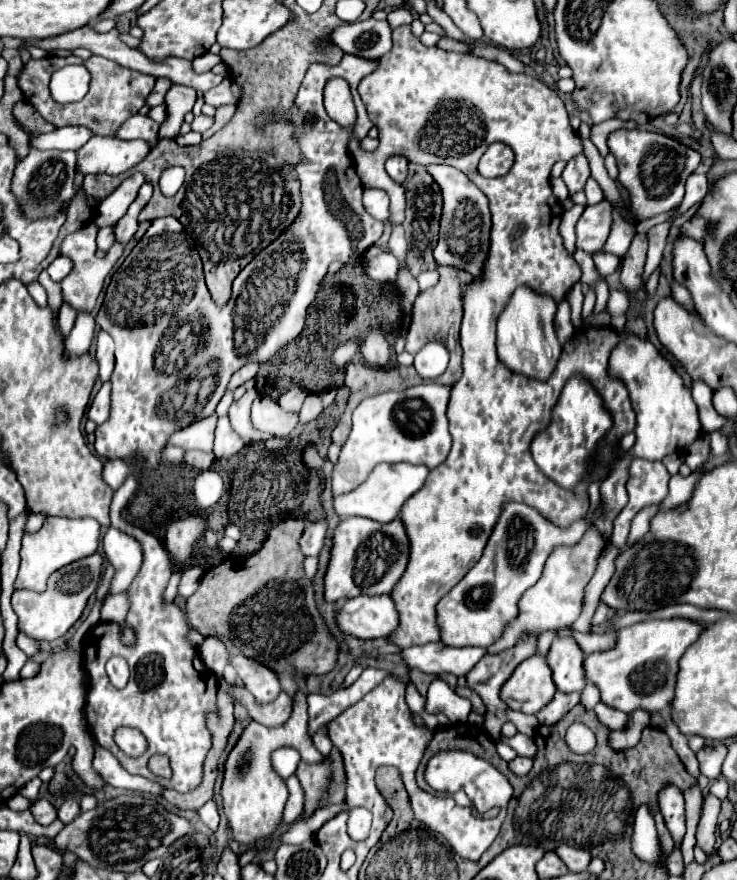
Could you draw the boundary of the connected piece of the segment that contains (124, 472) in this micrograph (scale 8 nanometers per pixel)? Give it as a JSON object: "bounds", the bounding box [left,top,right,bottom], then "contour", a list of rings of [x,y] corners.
{"bounds":[102,460,130,490],"contour":[[[108,460],[108,462],[104,462],[102,478],[112,490],[118,490],[128,474],[130,474],[130,466],[126,462],[122,462],[122,460]]]}

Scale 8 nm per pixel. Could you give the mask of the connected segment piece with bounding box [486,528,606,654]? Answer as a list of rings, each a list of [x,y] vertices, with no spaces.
[[[588,528],[582,540],[574,546],[564,546],[564,544],[556,546],[546,560],[540,580],[532,588],[528,588],[528,592],[522,596],[518,604],[520,606],[518,618],[514,620],[514,624],[510,624],[510,628],[504,632],[502,638],[486,648],[486,652],[500,654],[514,648],[522,636],[540,636],[548,630],[558,630],[568,624],[574,624],[578,616],[582,614],[584,588],[598,566],[598,558],[602,556],[604,546],[606,546],[606,540],[602,538],[598,528]]]

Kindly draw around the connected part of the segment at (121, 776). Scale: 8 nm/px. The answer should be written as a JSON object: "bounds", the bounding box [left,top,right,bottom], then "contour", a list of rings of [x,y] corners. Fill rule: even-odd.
{"bounds":[92,742,162,794],"contour":[[[94,742],[94,760],[92,760],[92,768],[96,772],[102,774],[104,782],[108,782],[114,788],[124,788],[124,790],[132,790],[132,792],[148,792],[148,794],[162,794],[162,786],[156,782],[150,782],[146,778],[140,776],[130,776],[120,764],[118,760],[114,760],[114,756],[110,756],[110,752],[106,748],[102,748],[100,744]]]}

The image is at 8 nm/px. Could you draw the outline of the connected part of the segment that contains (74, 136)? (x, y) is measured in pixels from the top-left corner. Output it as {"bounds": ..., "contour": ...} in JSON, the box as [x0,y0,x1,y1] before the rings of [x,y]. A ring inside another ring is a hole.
{"bounds":[30,126,94,150],"contour":[[[64,126],[64,128],[56,128],[50,134],[40,134],[36,138],[30,138],[30,146],[50,148],[50,150],[78,150],[92,136],[94,136],[94,132],[90,128]]]}

